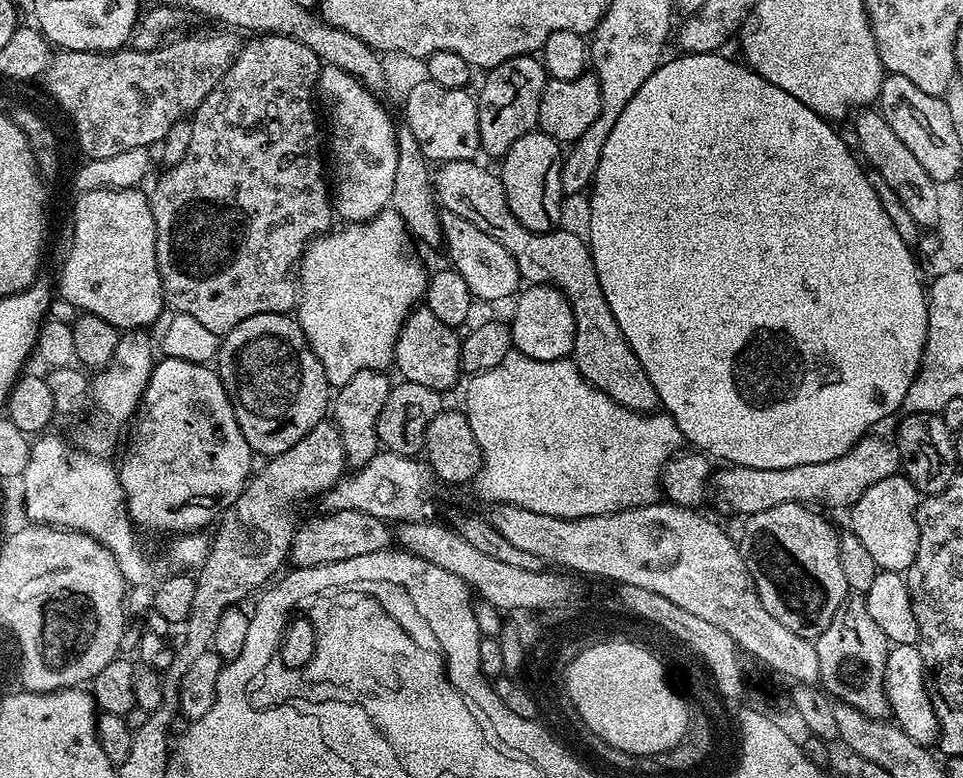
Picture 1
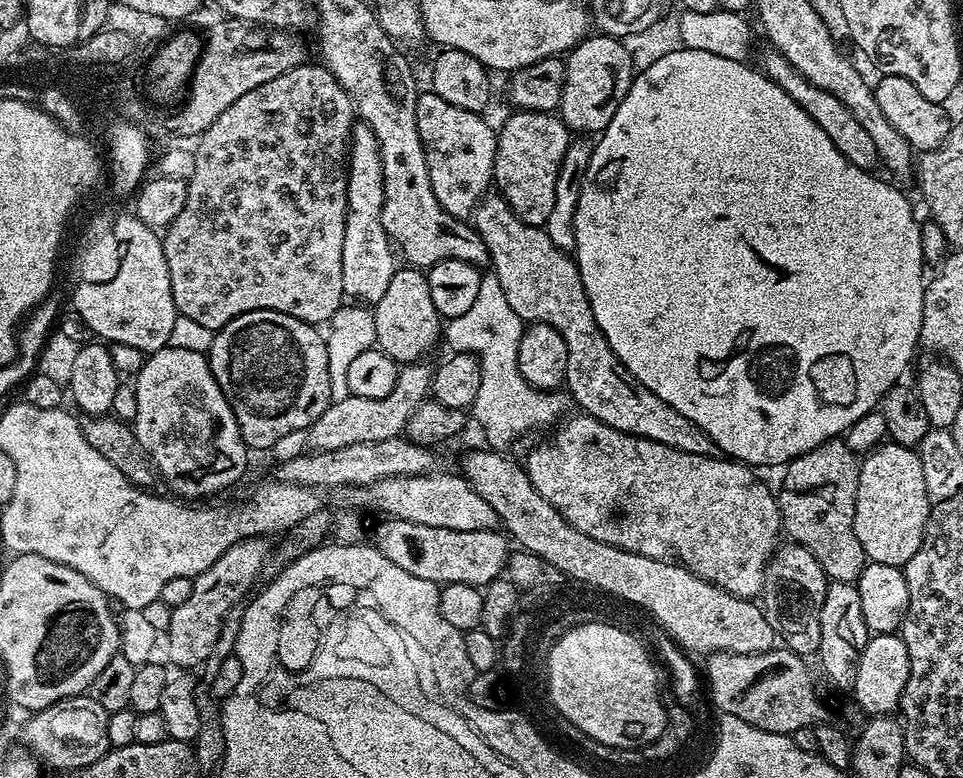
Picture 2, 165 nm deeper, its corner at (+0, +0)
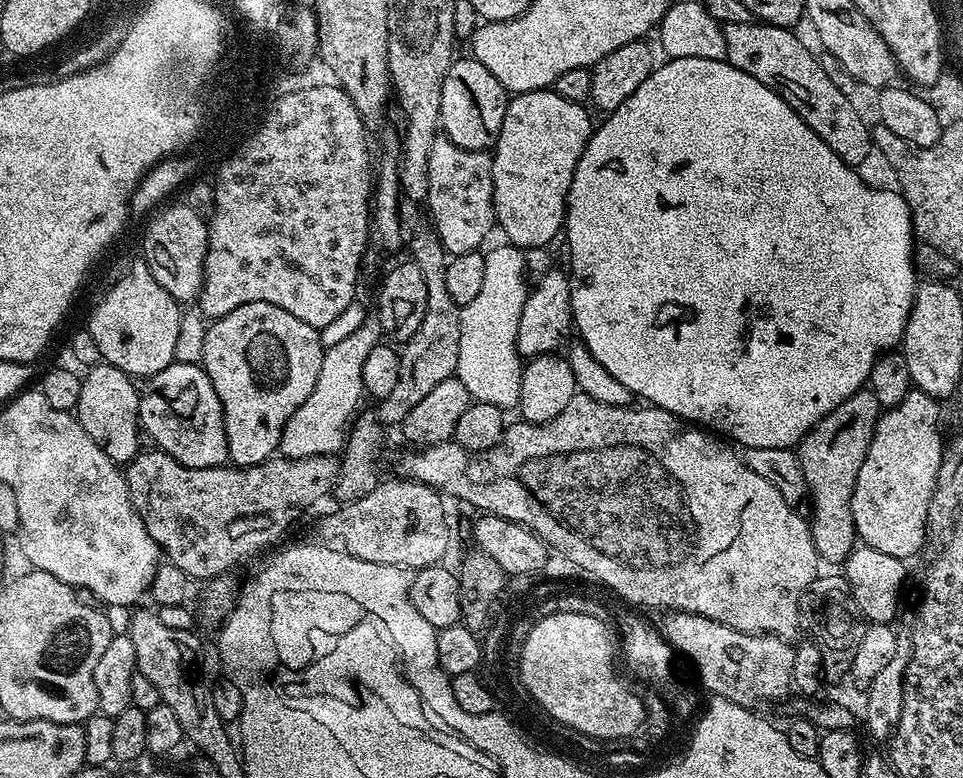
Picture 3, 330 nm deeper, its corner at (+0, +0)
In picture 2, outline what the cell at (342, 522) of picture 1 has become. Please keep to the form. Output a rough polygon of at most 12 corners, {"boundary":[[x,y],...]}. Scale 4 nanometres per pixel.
{"boundary":[[384,518],[375,551],[426,582],[487,586],[503,531]]}

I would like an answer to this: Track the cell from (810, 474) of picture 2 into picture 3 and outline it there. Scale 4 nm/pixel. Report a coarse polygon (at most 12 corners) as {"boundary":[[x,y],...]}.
{"boundary":[[871,390],[826,414],[795,449],[817,557],[843,565],[852,495],[882,409]]}

